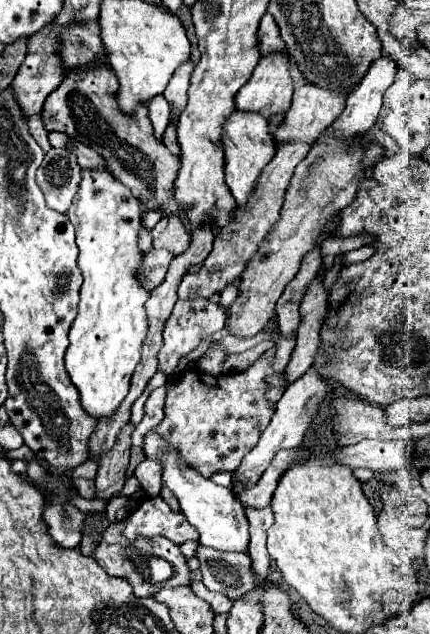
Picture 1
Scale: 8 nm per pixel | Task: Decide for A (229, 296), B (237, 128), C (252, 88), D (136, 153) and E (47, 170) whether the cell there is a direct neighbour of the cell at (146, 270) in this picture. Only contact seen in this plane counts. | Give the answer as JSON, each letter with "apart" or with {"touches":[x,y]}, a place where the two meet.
{"A":"apart","B":"apart","C":"apart","D":"apart","E":"apart"}

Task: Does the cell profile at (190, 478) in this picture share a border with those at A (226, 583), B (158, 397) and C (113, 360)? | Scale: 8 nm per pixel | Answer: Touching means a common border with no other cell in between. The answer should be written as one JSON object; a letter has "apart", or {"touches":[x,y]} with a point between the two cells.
{"A":{"touches":[221,549]},"B":{"touches":[145,434]},"C":"apart"}

